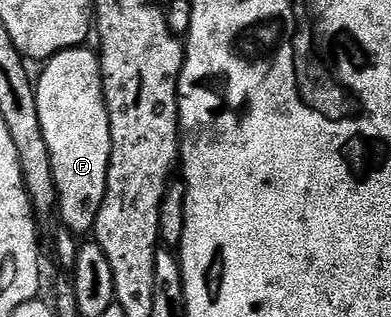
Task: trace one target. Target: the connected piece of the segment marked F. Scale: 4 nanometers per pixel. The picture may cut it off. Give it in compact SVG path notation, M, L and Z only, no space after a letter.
M88 47L78 49L67 49L61 53L56 53L48 58L44 69L38 73L38 80L35 82L36 102L38 103L38 119L42 123L42 135L46 135L46 147L50 147L50 163L54 171L54 183L56 184L56 196L58 198L58 217L61 217L63 228L72 232L73 235L80 233L91 234L96 228L98 211L102 207L102 199L106 195L106 183L108 182L108 164L112 154L112 132L110 131L110 119L108 118L108 105L104 101L104 81L100 77L100 58L95 52L92 53Z

